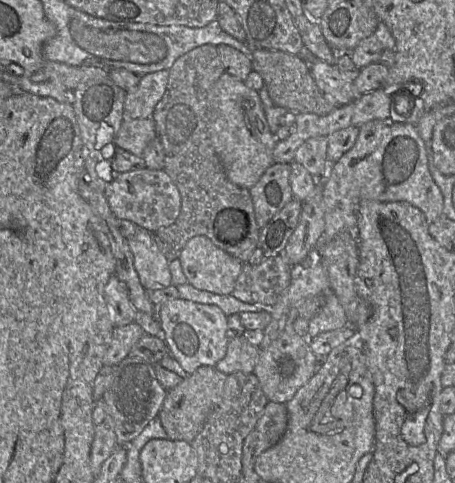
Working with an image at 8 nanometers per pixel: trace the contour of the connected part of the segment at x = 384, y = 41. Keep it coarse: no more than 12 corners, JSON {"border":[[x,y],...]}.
{"border":[[379,22],[350,52],[357,68],[379,62],[395,40]]}

